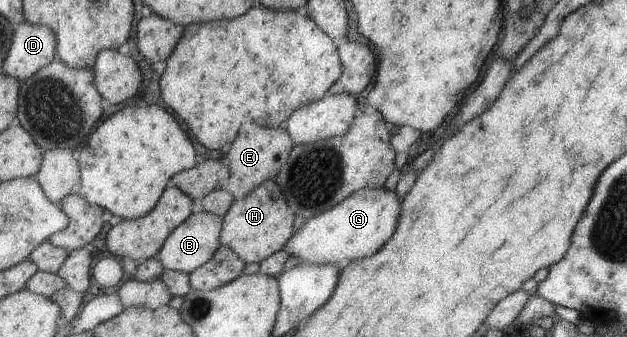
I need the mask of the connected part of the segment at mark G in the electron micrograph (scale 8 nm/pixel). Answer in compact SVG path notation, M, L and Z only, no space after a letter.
M385 187L358 189L328 211L306 220L284 243L283 249L298 262L310 265L332 263L343 266L352 259L368 257L388 241L388 235L392 235L400 217L400 203L396 193Z

